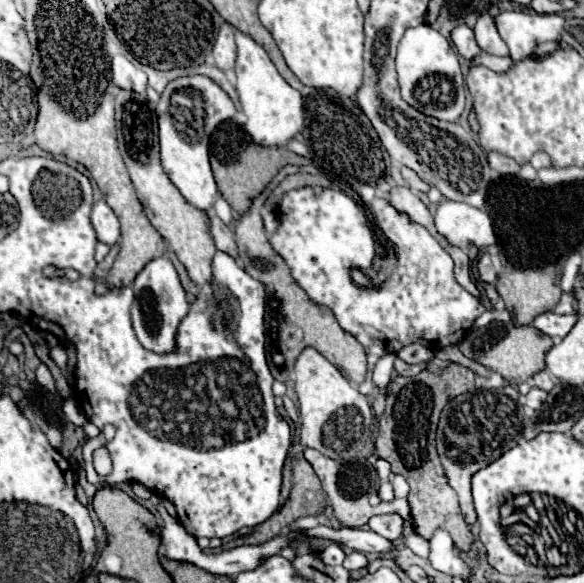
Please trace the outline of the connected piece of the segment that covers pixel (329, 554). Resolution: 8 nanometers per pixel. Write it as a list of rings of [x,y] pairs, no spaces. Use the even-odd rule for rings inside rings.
[[[334,542],[324,544],[324,546],[322,546],[320,550],[316,550],[316,552],[318,552],[320,560],[322,560],[324,564],[328,564],[328,566],[342,564],[342,560],[346,558],[346,552],[342,550],[342,546],[338,546],[338,544],[334,544]]]

